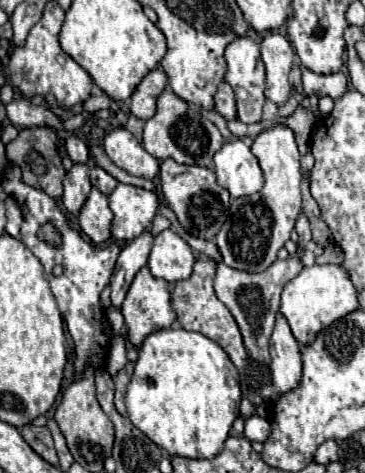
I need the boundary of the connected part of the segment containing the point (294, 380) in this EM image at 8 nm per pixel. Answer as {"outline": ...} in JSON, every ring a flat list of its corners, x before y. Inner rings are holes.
{"outline":[[277,313,277,323,269,341,269,353,271,353,271,383,259,389,259,395,265,401,273,403,281,395,293,391,301,383,301,351,299,343,295,341,287,321,281,313]]}

